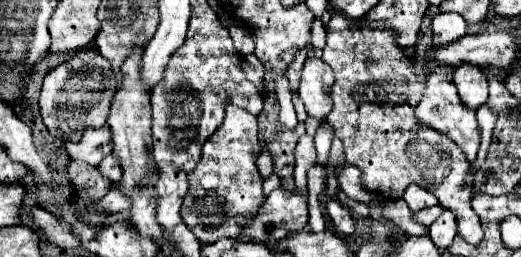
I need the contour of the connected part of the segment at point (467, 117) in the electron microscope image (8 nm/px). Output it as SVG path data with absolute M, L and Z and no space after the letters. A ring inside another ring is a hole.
M431 73L429 79L427 79L427 91L425 91L421 103L417 105L415 113L417 113L417 117L423 123L427 123L429 127L437 129L439 133L445 133L447 137L451 137L463 149L463 153L467 155L467 159L475 161L477 151L479 151L479 143L481 143L481 137L479 137L481 129L479 129L475 111L469 109L461 101L461 97L459 97L459 93L457 93L457 89L455 89L455 85L453 85L451 79L447 79L445 75L439 75L439 73Z

